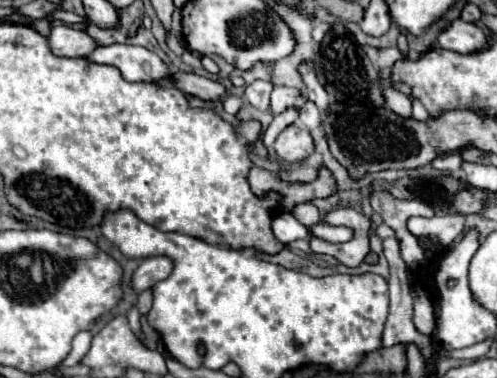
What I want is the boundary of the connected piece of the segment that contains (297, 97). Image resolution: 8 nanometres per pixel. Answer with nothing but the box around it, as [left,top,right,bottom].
[271,87,305,115]

